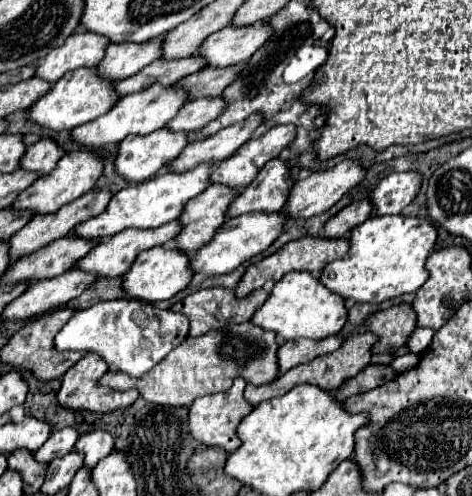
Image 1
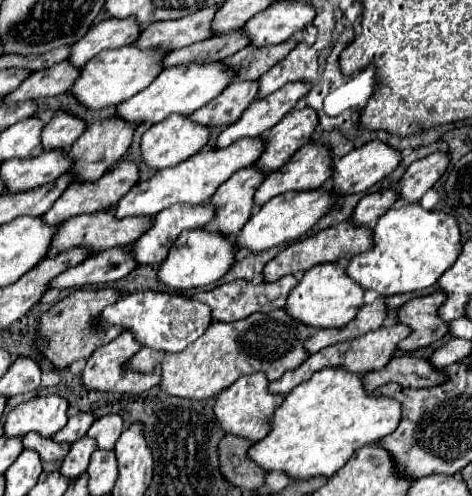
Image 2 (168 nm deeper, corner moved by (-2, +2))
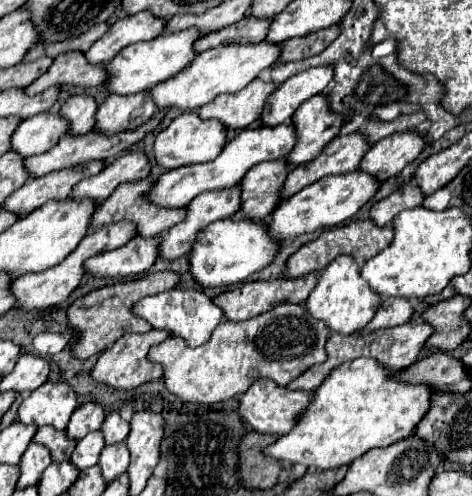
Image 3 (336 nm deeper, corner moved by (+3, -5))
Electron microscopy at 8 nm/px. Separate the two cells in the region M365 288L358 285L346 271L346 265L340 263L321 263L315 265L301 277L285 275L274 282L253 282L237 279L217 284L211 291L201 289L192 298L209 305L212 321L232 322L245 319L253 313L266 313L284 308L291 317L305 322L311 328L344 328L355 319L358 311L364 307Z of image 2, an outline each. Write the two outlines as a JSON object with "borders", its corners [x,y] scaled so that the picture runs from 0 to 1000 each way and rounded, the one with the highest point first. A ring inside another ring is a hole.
{"borders":[[[[680,530],[667,534],[633,558],[633,573],[617,585],[604,625],[617,639],[646,649],[659,661],[729,661],[752,643],[758,627],[771,619],[773,581],[758,575],[733,546],[733,534],[720,530]]],[[[604,554],[595,565],[581,569],[536,569],[528,565],[502,563],[489,569],[460,573],[447,587],[426,583],[407,601],[443,615],[449,631],[449,647],[492,649],[519,643],[536,631],[564,631],[572,625],[604,621],[608,601],[627,575],[633,573],[633,558],[625,554]]]]}

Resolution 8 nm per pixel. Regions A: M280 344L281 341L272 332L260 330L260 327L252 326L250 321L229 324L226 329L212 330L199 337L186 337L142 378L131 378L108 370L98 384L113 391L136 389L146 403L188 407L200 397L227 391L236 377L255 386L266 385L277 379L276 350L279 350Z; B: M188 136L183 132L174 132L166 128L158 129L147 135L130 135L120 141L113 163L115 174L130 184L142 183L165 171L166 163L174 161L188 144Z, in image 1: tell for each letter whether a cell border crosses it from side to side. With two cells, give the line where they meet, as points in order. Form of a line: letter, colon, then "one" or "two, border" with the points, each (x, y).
A: one
B: one

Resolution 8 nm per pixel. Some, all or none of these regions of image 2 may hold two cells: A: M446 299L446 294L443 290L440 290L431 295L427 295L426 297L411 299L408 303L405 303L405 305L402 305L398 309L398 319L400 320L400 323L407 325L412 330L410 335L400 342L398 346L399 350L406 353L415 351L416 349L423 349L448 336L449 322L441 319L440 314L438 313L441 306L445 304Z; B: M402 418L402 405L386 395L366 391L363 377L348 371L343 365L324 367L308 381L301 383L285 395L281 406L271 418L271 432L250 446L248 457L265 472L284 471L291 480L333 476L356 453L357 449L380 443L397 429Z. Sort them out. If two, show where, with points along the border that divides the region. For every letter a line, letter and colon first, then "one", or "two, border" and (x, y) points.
A: one
B: one

